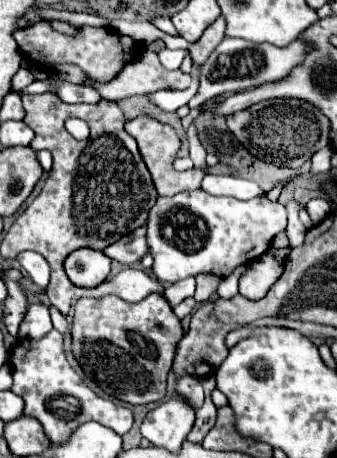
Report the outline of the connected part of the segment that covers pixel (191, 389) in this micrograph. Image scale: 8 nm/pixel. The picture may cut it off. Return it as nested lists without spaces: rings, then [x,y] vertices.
[[[193,376],[179,378],[175,394],[179,398],[183,398],[193,410],[199,410],[203,404],[203,386],[201,386],[199,378],[193,378]]]

